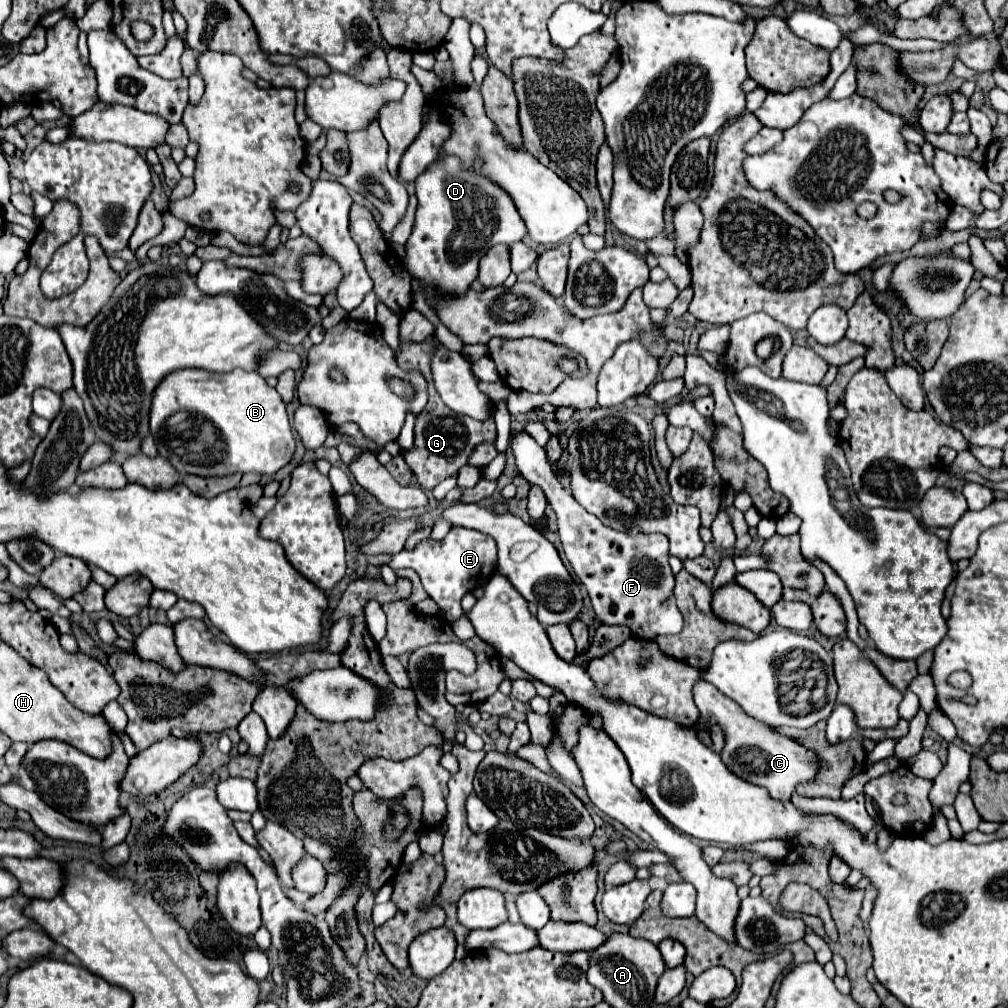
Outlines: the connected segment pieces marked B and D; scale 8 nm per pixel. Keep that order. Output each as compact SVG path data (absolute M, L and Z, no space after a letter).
M200 369L174 371L154 391L150 431L152 431L152 437L156 441L158 455L162 455L178 473L192 473L192 475L198 475L198 477L226 477L226 475L232 475L232 473L260 473L260 475L272 477L278 469L282 469L284 465L290 463L290 459L296 451L296 439L294 439L292 427L290 427L290 421L288 421L288 415L286 415L286 403L282 401L282 397L278 395L278 391L274 387L266 385L264 377L260 377L258 371L244 371L244 369L236 369L236 371L230 371L230 373L210 373L210 371L200 371Z
M456 155L434 161L416 179L416 223L406 241L408 271L420 281L434 285L448 295L464 293L478 277L478 261L492 245L512 245L528 237L512 197L492 179L480 173L482 159L474 159L474 169L466 169Z

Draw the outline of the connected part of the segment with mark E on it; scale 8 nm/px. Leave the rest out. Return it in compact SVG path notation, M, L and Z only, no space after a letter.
M454 525L442 541L420 541L414 551L400 551L388 565L394 571L404 567L414 569L420 575L426 593L446 611L446 619L454 621L462 615L460 599L468 591L482 587L496 571L496 541L482 531Z

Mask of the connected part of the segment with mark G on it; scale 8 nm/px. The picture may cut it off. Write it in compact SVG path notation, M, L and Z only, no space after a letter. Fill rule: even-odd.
M430 381L428 391L430 391L428 405L416 417L416 427L414 427L416 441L414 441L414 447L404 453L404 459L410 465L410 469L414 471L418 483L424 489L434 489L440 481L444 481L446 477L458 473L458 469L468 461L470 453L474 451L474 447L478 443L496 439L496 425L494 425L492 415L488 419L484 419L484 421L478 421L478 419L472 419L472 417L460 419L454 411L450 411L442 403L438 391L434 389L434 381ZM436 419L444 419L444 423L434 423Z

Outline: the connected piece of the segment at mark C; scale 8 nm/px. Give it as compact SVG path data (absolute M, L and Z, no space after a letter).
M702 681L694 687L696 707L700 711L700 719L696 723L696 729L708 729L712 725L718 725L724 731L724 747L720 751L722 763L740 779L764 787L772 799L788 801L794 793L794 789L802 783L812 783L820 771L820 759L816 759L816 751L802 747L798 741L778 735L776 729L768 727L766 723L758 719L750 719L750 715L744 715L742 707L722 695L712 683Z

